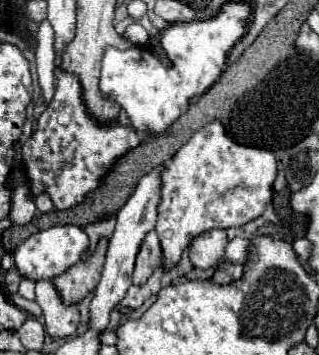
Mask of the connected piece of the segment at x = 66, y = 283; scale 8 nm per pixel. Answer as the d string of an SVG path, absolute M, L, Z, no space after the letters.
M100 238L88 262L78 262L72 268L68 268L64 274L54 278L54 284L60 290L60 296L64 298L64 302L78 304L86 294L94 292L96 284L100 282L106 246L108 246L108 238Z

